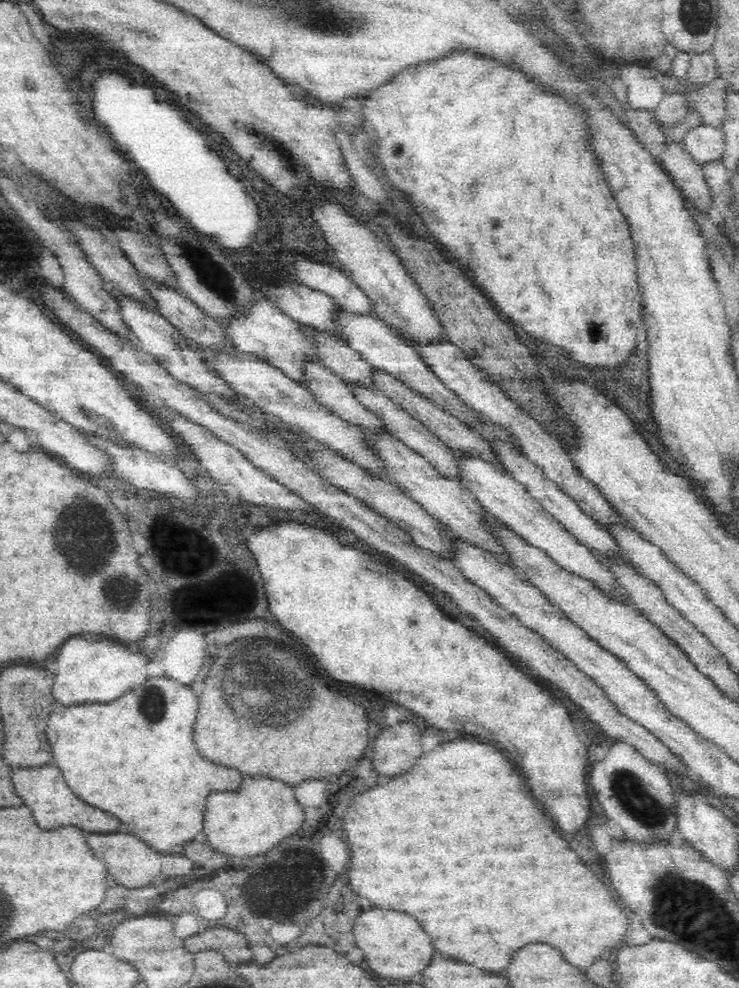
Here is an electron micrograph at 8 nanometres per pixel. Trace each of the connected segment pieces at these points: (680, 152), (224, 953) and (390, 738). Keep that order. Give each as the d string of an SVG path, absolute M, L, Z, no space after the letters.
M666 140L662 144L658 163L669 174L673 183L680 188L684 197L696 204L702 212L709 211L708 187L702 181L702 169L695 158L686 150L684 141Z
M207 924L204 930L191 934L181 942L183 948L192 955L212 949L232 964L252 960L252 952L246 946L246 939L228 927Z
M396 724L382 730L372 744L374 772L386 776L400 776L410 770L422 752L420 740L422 734L414 724Z

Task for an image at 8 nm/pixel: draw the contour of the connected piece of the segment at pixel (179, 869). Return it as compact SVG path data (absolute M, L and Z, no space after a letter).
M114 832L114 834L106 834L106 836L98 836L98 834L88 834L86 838L88 848L94 852L96 860L100 860L100 864L104 866L106 874L112 876L114 880L109 882L116 882L122 884L123 887L129 889L145 888L146 884L150 884L151 880L157 878L160 874L178 875L185 873L188 868L182 856L178 854L162 854L163 851L156 852L154 848L142 844L142 840L134 838L134 836L126 836L122 832Z

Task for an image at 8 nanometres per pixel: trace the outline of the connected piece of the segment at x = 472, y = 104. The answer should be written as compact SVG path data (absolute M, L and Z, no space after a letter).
M468 54L452 56L450 60L442 60L438 64L426 63L410 67L367 94L360 104L360 124L364 128L362 131L372 138L382 180L390 180L392 186L402 192L403 198L411 204L413 216L420 218L426 228L425 234L436 244L440 244L440 250L444 250L448 258L458 260L462 266L466 266L469 280L487 296L492 309L497 314L502 312L506 318L510 318L509 324L512 327L520 326L532 340L552 348L560 348L570 362L576 362L594 372L624 370L628 360L632 358L636 341L642 337L635 255L624 215L616 209L602 175L598 175L594 168L590 151L582 143L582 135L578 133L579 116L569 112L556 99L534 95L530 86L526 86L520 76L514 76L514 72L508 72L504 67L494 67L494 63L486 64L484 60L474 60Z

